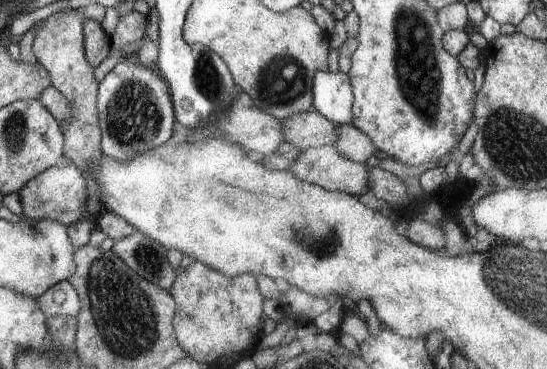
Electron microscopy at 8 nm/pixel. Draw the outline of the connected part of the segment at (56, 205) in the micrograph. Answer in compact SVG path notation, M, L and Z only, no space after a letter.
M68 164L64 168L48 168L42 174L38 174L36 178L32 178L28 184L24 184L24 188L20 190L20 202L22 202L22 210L24 210L24 218L34 218L36 222L42 220L50 220L50 222L60 222L66 228L70 224L76 224L78 220L86 218L86 176L84 172L74 166Z

